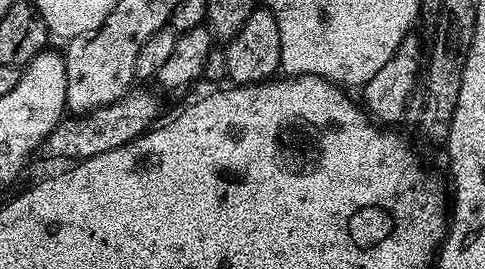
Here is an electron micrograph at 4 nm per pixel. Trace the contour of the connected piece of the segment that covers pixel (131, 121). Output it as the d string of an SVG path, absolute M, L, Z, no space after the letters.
M131 89L118 101L97 107L90 113L63 117L58 127L46 137L44 154L50 158L81 160L100 156L100 152L112 152L112 148L120 148L133 138L139 138L155 125L154 117L158 114L158 102L148 91L136 89Z

